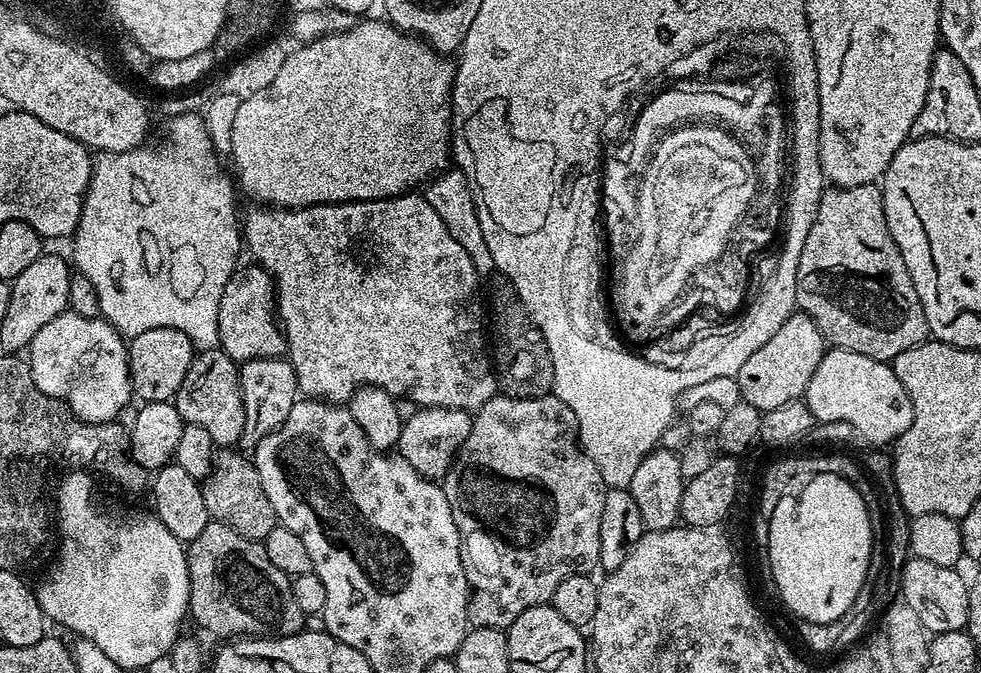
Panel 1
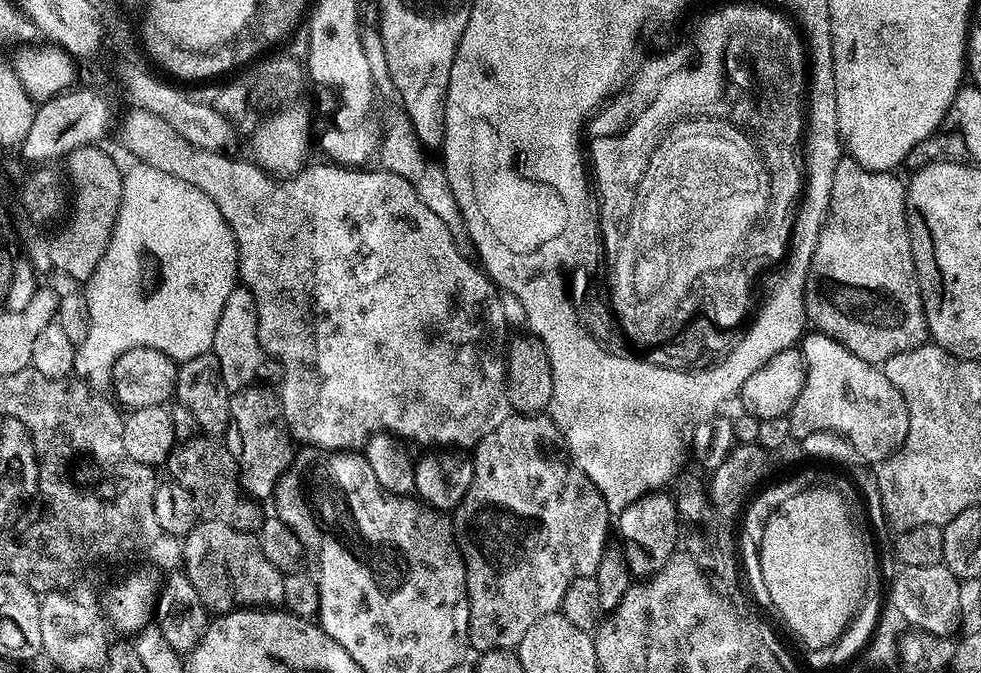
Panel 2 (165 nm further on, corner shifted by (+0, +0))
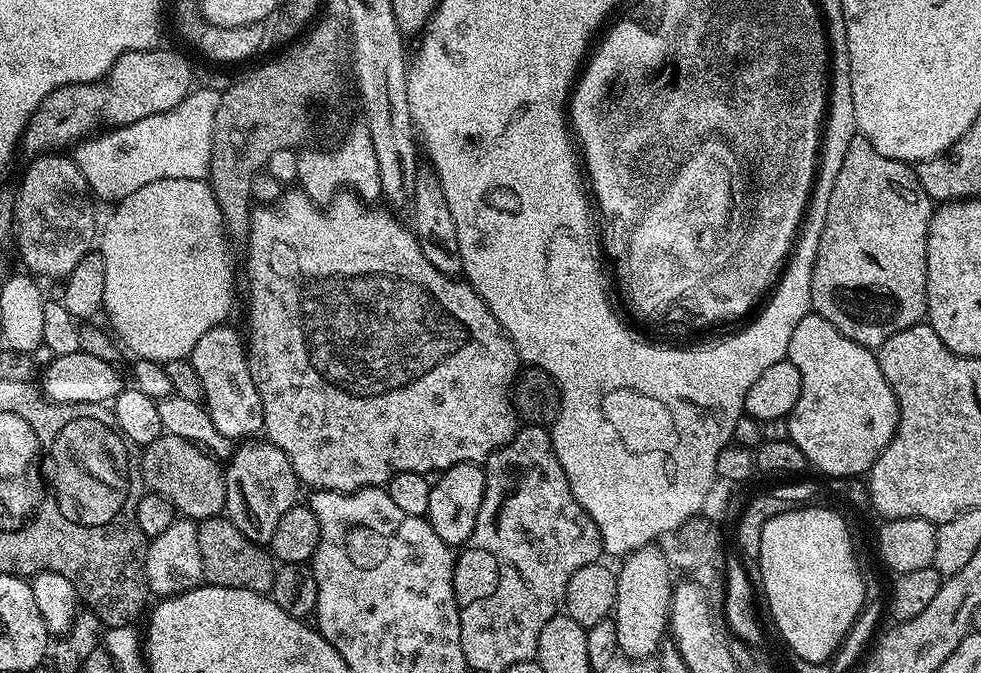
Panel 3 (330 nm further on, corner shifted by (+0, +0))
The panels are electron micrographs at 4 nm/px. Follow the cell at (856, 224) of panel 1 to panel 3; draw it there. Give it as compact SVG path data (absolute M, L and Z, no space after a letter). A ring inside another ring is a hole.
M857 134L846 150L846 158L842 161L842 170L838 170L838 178L834 178L834 190L830 190L830 206L826 210L826 222L822 230L822 238L818 242L818 258L814 262L814 274L810 278L812 312L826 318L826 322L830 322L830 326L834 326L834 330L838 330L846 338L873 350L880 348L882 342L890 338L890 334L898 334L898 330L906 330L910 326L921 323L928 310L926 242L933 211L934 201L928 197L926 190L922 190L915 171L903 160L886 158L886 154L878 154L878 150L870 146L866 137Z

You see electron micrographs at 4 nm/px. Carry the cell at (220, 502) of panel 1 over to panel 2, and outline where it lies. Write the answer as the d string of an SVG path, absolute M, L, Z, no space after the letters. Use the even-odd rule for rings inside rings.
M197 434L181 439L169 453L166 469L171 483L182 486L190 498L194 498L194 510L200 520L226 522L234 530L252 532L259 529L262 519L261 505L240 487L236 474L236 463L227 447L219 439L207 434Z

